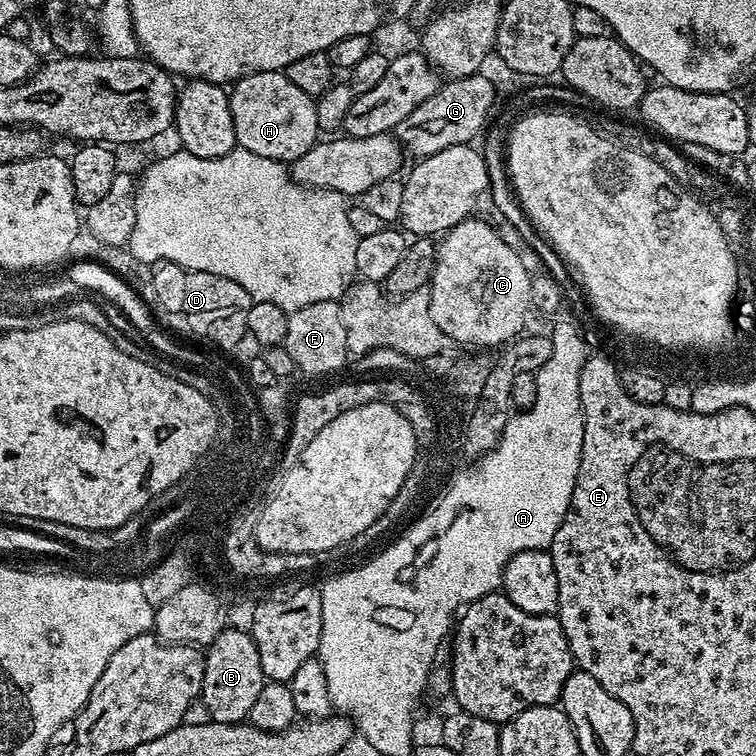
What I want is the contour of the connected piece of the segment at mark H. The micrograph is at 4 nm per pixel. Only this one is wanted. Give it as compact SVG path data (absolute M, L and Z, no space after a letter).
M283 71L243 76L231 85L228 101L237 145L254 154L262 154L262 158L291 162L302 158L306 150L318 143L321 130L315 99L302 94Z

